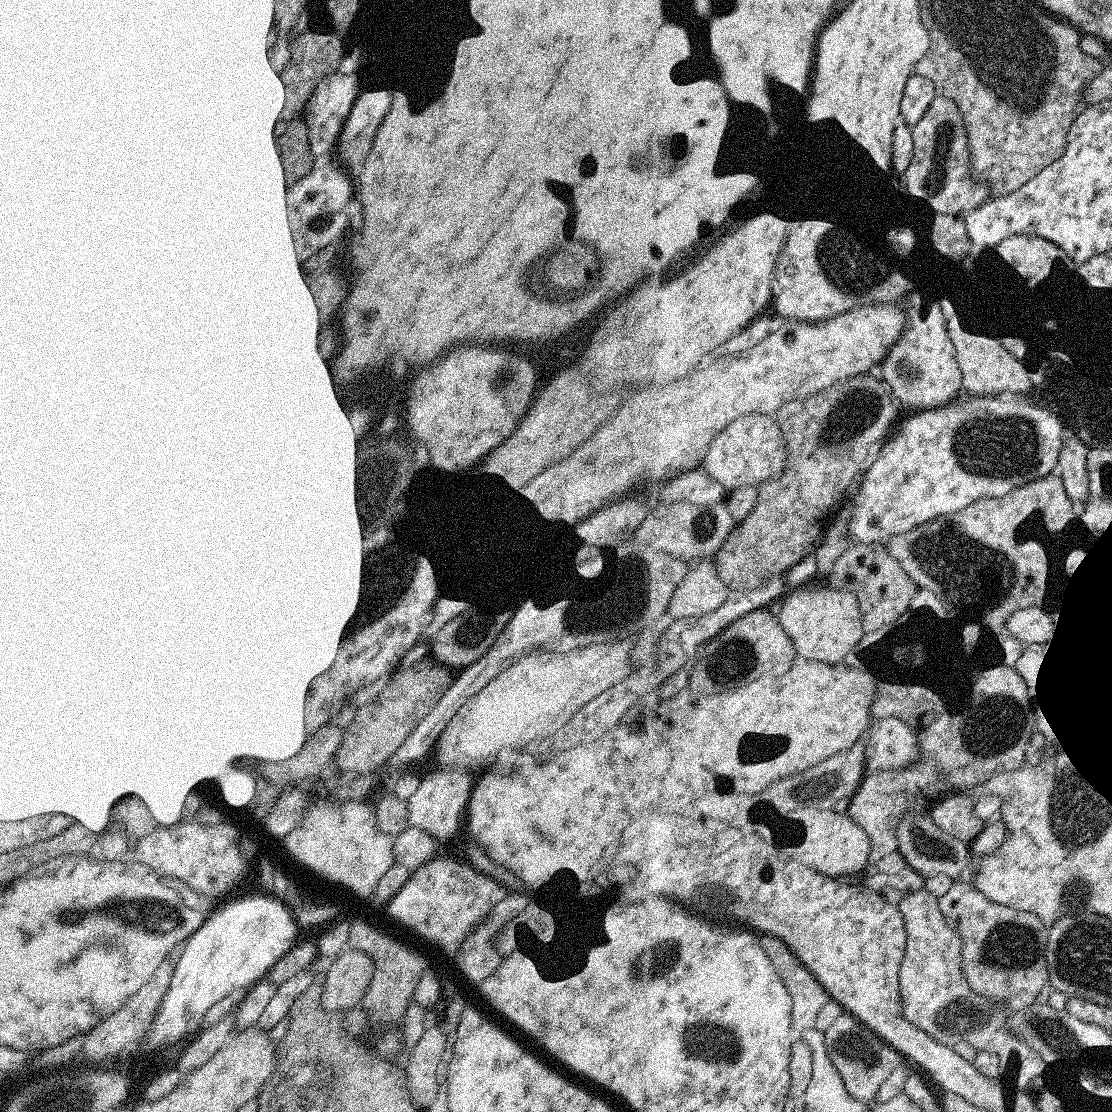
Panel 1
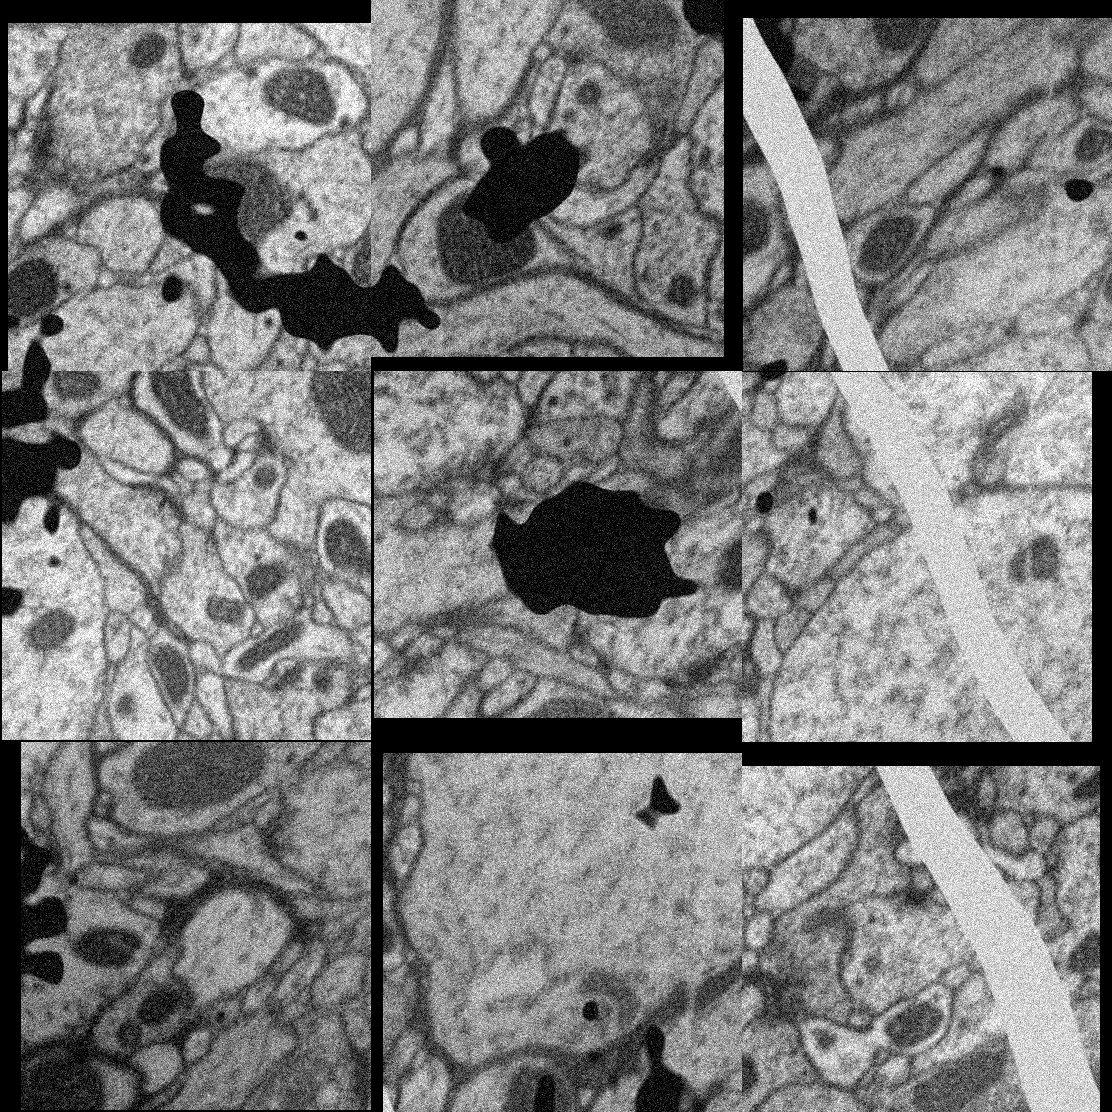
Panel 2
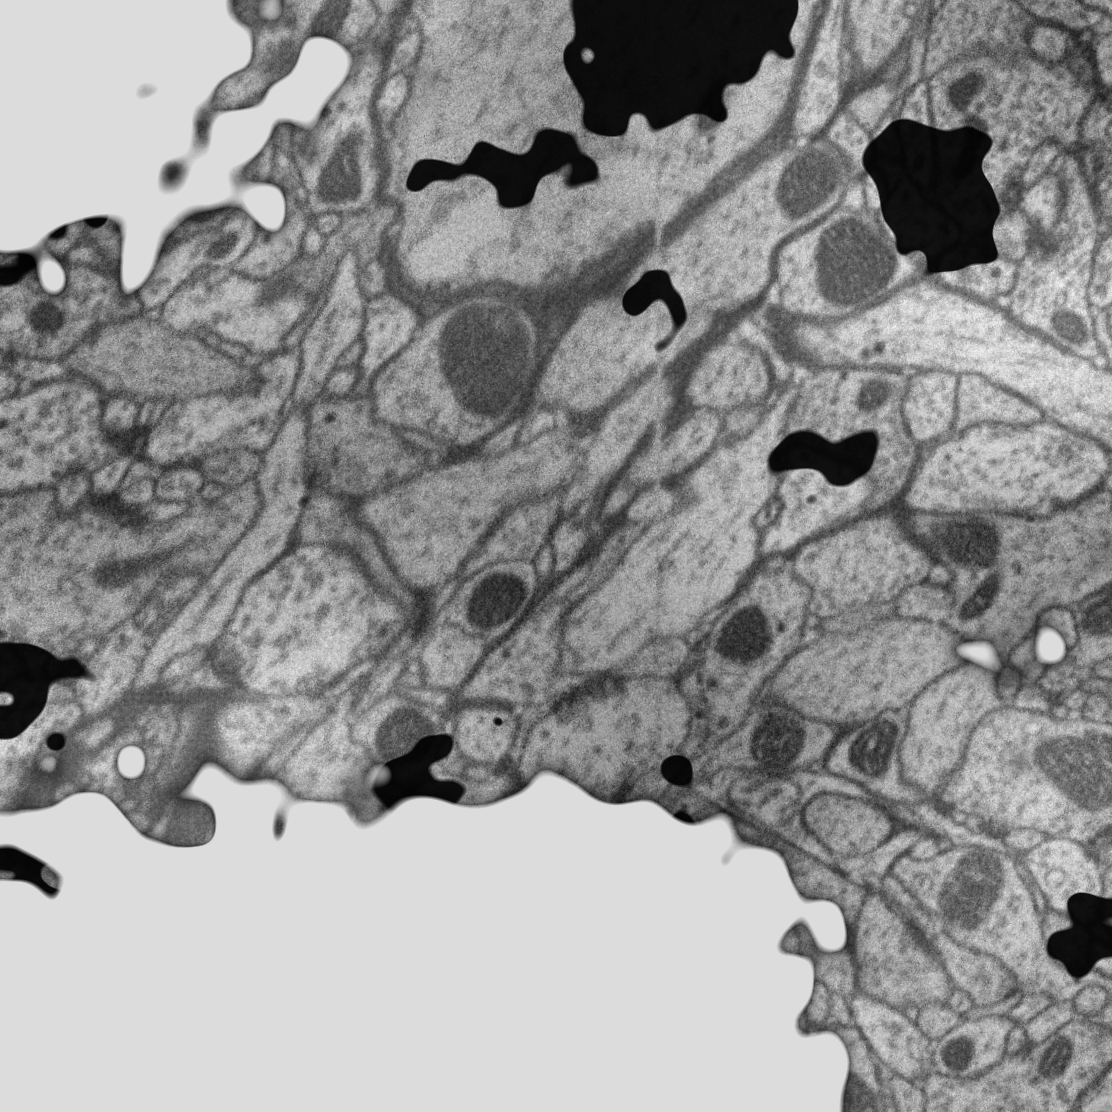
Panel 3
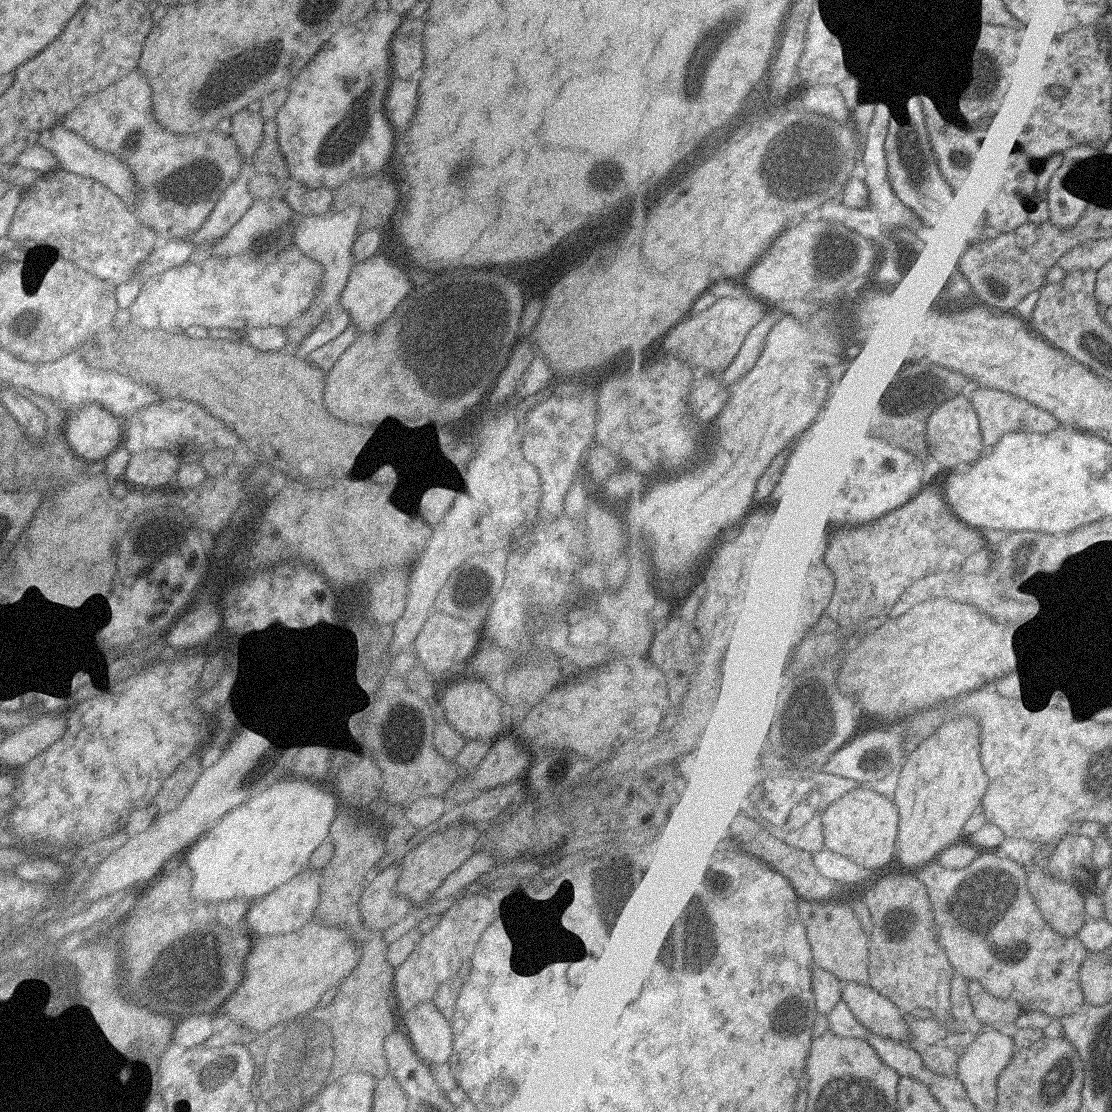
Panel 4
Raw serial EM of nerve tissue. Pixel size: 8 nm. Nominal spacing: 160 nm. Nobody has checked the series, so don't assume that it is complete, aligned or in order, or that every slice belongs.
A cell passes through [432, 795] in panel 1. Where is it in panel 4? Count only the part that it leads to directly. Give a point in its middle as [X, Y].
[473, 710]

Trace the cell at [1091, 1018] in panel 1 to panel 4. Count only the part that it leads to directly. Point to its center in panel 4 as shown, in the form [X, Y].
[1063, 906]

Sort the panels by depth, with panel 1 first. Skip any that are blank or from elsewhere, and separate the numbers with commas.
1, 2, 3, 4

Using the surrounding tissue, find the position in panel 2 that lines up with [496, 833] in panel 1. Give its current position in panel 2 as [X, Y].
[843, 454]

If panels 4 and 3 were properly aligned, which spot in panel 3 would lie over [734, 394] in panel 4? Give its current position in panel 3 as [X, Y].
[755, 403]

